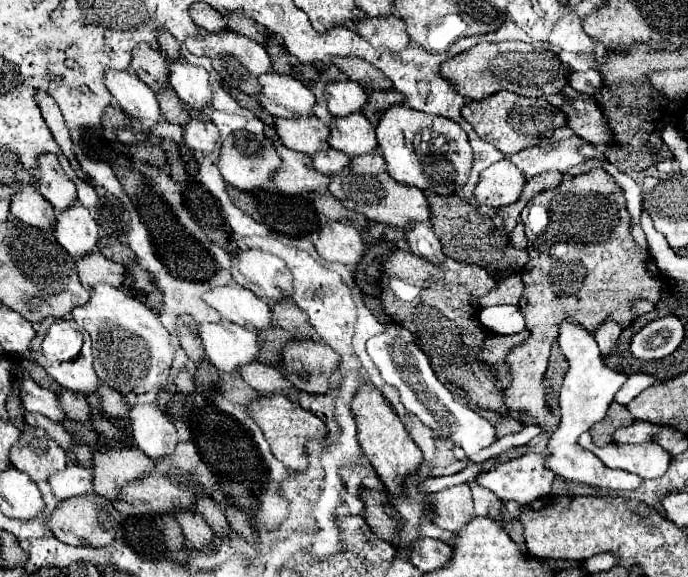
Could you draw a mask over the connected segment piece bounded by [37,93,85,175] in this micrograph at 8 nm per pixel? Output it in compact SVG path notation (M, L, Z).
M37 93L37 103L39 103L41 113L43 113L43 119L45 119L47 127L51 129L51 133L53 133L57 145L61 147L63 155L69 159L71 167L73 167L79 175L85 175L83 169L81 169L81 165L79 165L79 161L77 161L77 157L75 157L73 141L71 141L71 135L69 135L69 131L67 131L67 125L65 125L65 119L63 119L63 115L61 115L59 105L57 105L55 99L53 99L51 95L47 95L47 93Z

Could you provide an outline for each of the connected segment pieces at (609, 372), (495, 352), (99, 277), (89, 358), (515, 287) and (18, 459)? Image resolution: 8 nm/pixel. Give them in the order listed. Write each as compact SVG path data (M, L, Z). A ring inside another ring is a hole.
M563 321L557 343L559 343L559 349L565 355L565 361L567 361L569 367L567 367L567 373L565 373L565 379L563 379L563 385L561 385L561 393L559 393L561 423L555 429L555 433L549 437L549 443L547 443L547 447L551 449L551 453L547 457L549 469L559 477L571 479L575 483L599 487L599 489L611 489L611 491L637 489L643 483L643 479L639 475L623 471L623 469L607 467L597 455L585 451L577 443L577 439L583 431L587 431L593 423L597 423L605 417L607 407L611 405L619 387L627 381L627 375L623 375L623 373L619 373L619 371L615 371L615 369L611 369L603 363L593 335L587 333L579 325L571 325L571 323Z
M527 331L517 335L491 335L485 341L483 349L483 361L491 361L491 365L505 365L505 355L515 347L527 341Z
M91 253L77 261L77 271L83 287L91 289L91 285L107 283L113 287L123 287L125 283L125 267L105 259L101 253Z
M37 331L37 337L31 343L31 351L35 357L35 363L39 363L63 389L69 389L73 393L83 393L91 395L99 387L97 373L93 369L93 355L91 355L91 339L83 335L83 347L77 357L71 361L51 361L43 355L41 349L41 331Z
M513 275L509 279L499 281L497 287L491 289L491 293L487 293L487 295L483 295L479 299L479 303L483 307L489 307L489 305L517 305L521 293L523 293L521 277L519 275Z
M29 427L21 433L19 441L11 449L11 463L21 473L27 473L33 481L49 481L51 473L61 473L67 467L67 453L41 429L29 431Z

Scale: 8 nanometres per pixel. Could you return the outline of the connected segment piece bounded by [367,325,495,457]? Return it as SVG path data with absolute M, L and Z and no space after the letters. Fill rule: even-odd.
M387 325L385 333L375 335L367 341L367 353L381 371L381 377L399 389L405 409L417 415L423 425L435 431L437 437L447 437L447 441L459 445L467 457L491 445L491 436L495 436L494 426L471 407L453 397L453 393L437 379L427 355L415 345L415 339L407 329L401 325Z

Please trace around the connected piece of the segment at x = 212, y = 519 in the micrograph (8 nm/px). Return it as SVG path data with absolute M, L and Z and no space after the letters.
M201 497L197 503L197 511L203 515L203 519L207 521L207 525L215 531L215 535L219 535L221 539L227 539L227 531L231 531L225 513L221 511L221 507L209 499L209 497Z

